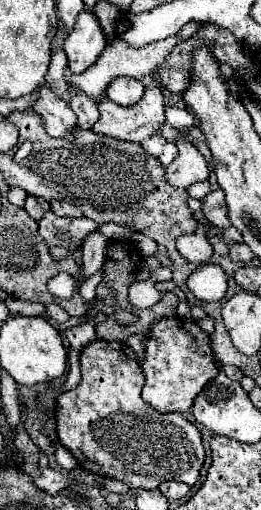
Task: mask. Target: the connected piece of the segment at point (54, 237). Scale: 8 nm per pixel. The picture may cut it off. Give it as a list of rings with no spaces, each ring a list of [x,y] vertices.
[[[48,210],[38,220],[38,232],[44,242],[50,246],[50,252],[56,260],[70,256],[82,246],[82,238],[92,232],[98,224],[86,216],[82,218],[60,218]]]

